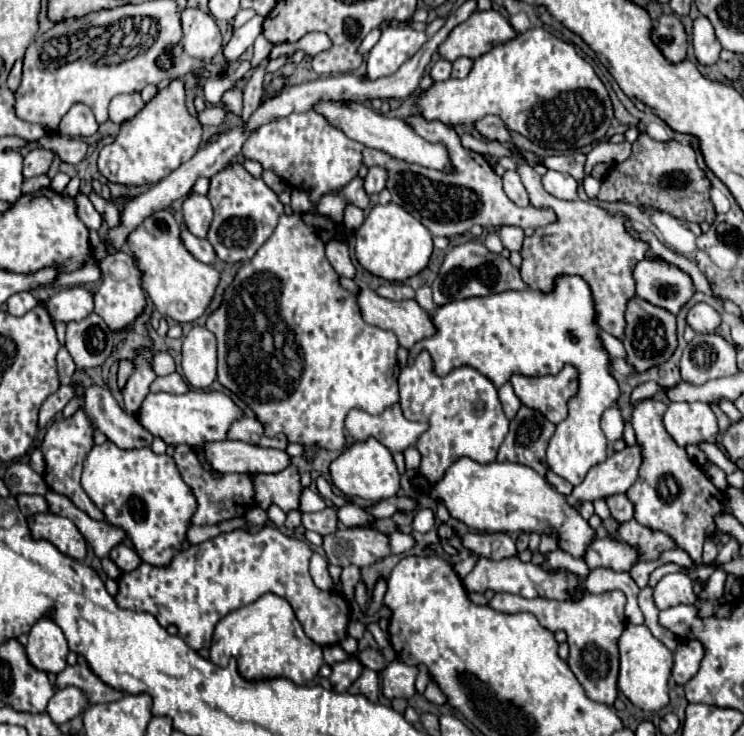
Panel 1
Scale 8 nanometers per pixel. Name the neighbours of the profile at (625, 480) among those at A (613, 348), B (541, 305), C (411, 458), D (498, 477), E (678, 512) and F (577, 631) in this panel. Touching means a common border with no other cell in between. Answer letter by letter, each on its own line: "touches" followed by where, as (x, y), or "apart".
A: apart
B: touches (590, 468)
C: apart
D: touches (570, 503)
E: touches (639, 467)
F: apart

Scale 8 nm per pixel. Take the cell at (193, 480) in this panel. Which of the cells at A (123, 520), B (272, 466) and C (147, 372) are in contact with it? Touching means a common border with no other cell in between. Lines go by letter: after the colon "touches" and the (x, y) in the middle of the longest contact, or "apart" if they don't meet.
A: touches (189, 486)
B: touches (240, 472)
C: apart

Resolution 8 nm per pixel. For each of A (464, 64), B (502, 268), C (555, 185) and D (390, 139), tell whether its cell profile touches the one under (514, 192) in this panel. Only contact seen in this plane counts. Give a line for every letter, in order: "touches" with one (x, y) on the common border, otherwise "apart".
A: apart
B: apart
C: apart
D: apart

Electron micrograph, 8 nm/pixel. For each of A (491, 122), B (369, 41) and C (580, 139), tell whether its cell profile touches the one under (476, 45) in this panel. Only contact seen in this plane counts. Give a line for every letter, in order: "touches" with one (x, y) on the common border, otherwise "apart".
A: apart
B: apart
C: touches (494, 47)

